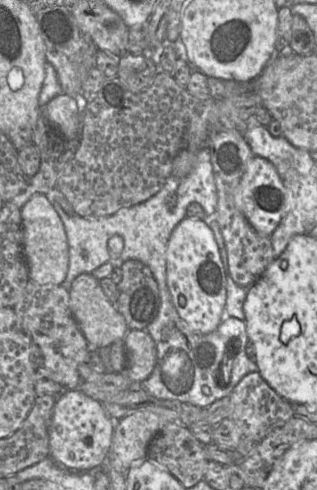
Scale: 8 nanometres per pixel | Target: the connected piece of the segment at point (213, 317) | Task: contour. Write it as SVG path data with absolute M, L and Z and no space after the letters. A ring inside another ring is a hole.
M185 217L172 231L166 250L166 278L173 305L188 327L199 334L215 331L225 316L226 276L213 232L202 219Z

